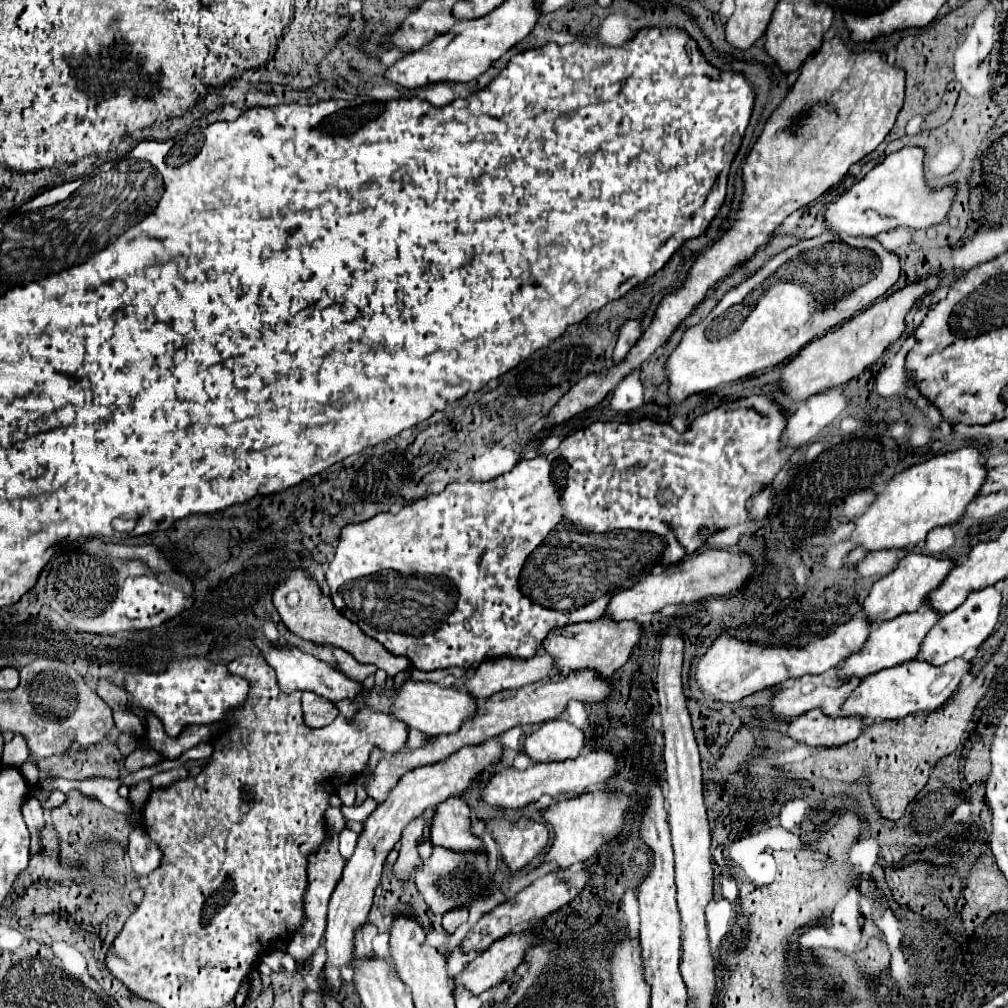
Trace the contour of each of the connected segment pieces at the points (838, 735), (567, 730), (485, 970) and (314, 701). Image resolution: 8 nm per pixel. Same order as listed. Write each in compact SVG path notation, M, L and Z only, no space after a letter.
M820 709L794 717L786 727L786 735L790 739L810 747L838 747L856 739L860 731L862 721L856 721L856 717L832 719L824 717Z
M552 719L532 731L522 749L534 763L552 763L578 757L584 747L584 733L564 719Z
M516 933L492 943L484 953L472 959L462 973L452 977L454 993L462 987L472 995L480 995L486 989L498 985L508 973L516 971L516 967L522 963L524 951L532 945L532 941L534 935Z
M310 691L302 693L302 711L304 711L304 723L310 729L322 729L330 725L340 713L332 701Z

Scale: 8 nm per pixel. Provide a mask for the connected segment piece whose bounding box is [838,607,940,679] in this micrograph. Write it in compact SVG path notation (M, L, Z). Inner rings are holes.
M920 607L918 611L914 613L906 613L906 615L900 615L892 621L884 621L880 623L876 629L870 631L868 639L864 641L862 649L860 651L854 651L850 653L838 667L838 679L852 679L852 677L858 677L858 679L864 679L880 669L886 669L886 667L894 667L894 665L900 665L904 661L910 661L916 657L916 649L920 649L920 641L926 637L928 629L932 629L932 625L938 621L940 617L936 617L936 613L932 613L932 609L924 609Z

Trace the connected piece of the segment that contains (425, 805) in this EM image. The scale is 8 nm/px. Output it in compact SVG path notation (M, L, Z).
M488 739L484 745L462 747L460 751L452 753L450 757L446 757L444 761L438 761L434 765L416 767L400 777L396 787L390 789L388 797L382 803L378 803L374 813L370 813L370 817L362 823L362 833L358 837L356 849L344 865L342 877L332 893L330 907L328 907L328 927L326 927L328 961L324 967L326 985L328 985L326 991L340 989L340 985L342 985L340 969L352 961L354 931L368 919L368 911L370 911L372 899L374 899L374 889L380 883L384 861L386 861L390 849L400 841L404 827L414 817L422 815L426 809L436 807L438 803L446 801L448 797L460 795L464 789L468 789L470 781L474 781L482 769L496 763L500 759L500 755L502 755L502 747L498 745L498 741Z

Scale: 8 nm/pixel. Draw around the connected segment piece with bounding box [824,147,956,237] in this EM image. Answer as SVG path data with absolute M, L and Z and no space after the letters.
M904 147L888 155L880 165L866 173L864 179L832 201L824 213L824 221L834 235L850 237L876 237L878 233L896 227L928 229L946 219L954 195L956 189L952 185L940 191L930 191L924 177L924 151L920 147Z

